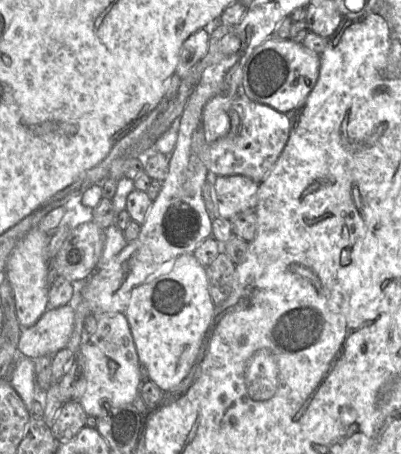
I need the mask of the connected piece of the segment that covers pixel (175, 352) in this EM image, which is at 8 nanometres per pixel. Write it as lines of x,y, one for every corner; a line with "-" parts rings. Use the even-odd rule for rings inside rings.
193,254
178,257
169,271
133,288
124,314
140,364
163,392
176,388
189,374
215,313
206,269

